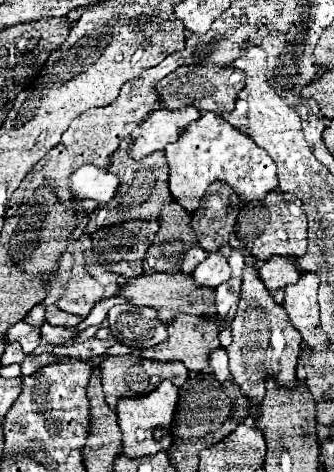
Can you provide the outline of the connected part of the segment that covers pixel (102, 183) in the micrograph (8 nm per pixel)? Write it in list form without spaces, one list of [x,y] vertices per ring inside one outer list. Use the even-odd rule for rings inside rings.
[[[83,166],[69,178],[69,188],[75,198],[91,198],[99,204],[109,202],[115,196],[119,184],[121,180],[115,174],[111,174],[107,168],[97,166]]]

